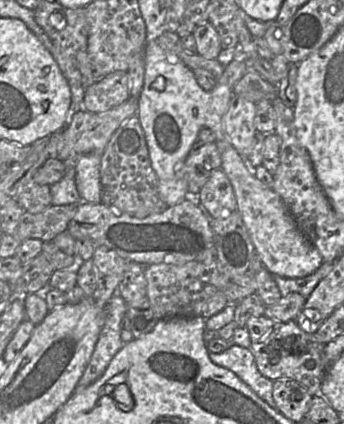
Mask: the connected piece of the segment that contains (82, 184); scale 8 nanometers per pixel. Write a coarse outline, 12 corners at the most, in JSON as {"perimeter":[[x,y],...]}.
{"perimeter":[[102,154],[76,160],[75,180],[82,201],[100,203]]}

